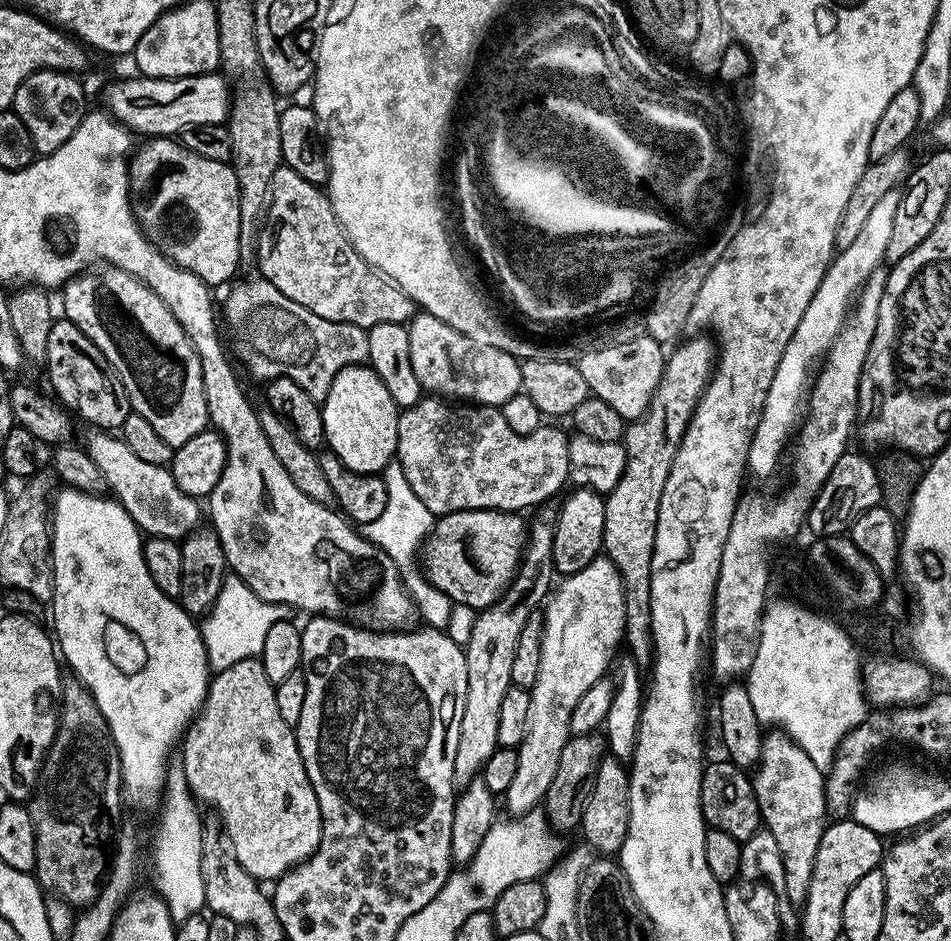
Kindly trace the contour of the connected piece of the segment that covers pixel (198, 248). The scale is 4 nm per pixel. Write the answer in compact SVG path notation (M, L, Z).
M148 138L143 141L144 145L135 149L128 166L128 191L130 193L130 203L132 206L132 215L136 218L136 223L144 229L145 236L164 253L165 258L171 260L179 268L185 268L192 272L203 284L215 286L215 284L224 284L232 275L236 268L241 267L240 263L240 187L236 171L233 170L231 163L213 162L211 158L202 158L202 154L194 154L184 144L181 144L176 138Z

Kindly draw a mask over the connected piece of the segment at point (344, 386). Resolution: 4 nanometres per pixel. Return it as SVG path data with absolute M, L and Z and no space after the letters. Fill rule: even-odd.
M349 364L336 377L323 402L327 447L350 470L380 474L394 460L398 442L398 409L371 366Z

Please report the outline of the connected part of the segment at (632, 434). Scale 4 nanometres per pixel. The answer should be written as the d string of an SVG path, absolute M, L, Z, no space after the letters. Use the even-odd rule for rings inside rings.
M696 334L685 344L677 343L676 349L667 353L664 373L652 396L647 412L639 420L627 425L622 443L626 454L626 466L618 486L607 493L604 501L603 555L618 570L624 587L624 638L628 653L637 668L652 667L652 615L650 614L650 578L652 555L656 541L658 510L662 502L662 490L670 474L670 466L676 457L678 446L688 429L692 411L712 379L718 348L707 335Z

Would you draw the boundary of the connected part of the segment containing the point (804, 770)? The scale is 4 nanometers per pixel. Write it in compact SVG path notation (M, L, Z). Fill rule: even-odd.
M772 730L764 736L760 746L760 758L755 765L756 776L752 780L752 791L760 807L760 819L763 827L774 834L782 862L786 870L786 886L783 895L792 905L803 905L808 896L808 887L812 877L814 858L818 852L818 842L826 827L826 805L824 803L825 773L821 765L815 764L783 730Z

